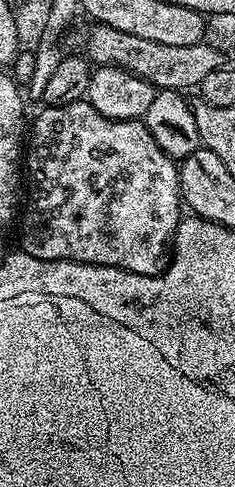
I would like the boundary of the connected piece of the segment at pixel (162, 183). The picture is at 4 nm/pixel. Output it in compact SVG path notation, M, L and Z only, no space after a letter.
M86 100L77 101L74 103L66 104L65 106L47 106L45 105L42 109L40 115L36 118L36 123L31 123L30 126L30 141L26 146L26 178L32 181L32 199L28 202L28 207L23 207L22 217L18 222L18 230L20 226L20 246L19 249L23 251L25 254L29 254L30 256L34 256L38 260L54 260L55 262L69 261L69 262L89 262L90 264L94 264L95 266L113 266L114 268L118 268L119 270L129 270L130 272L134 272L135 274L151 274L153 276L157 274L164 273L166 269L166 259L170 254L170 243L175 239L176 229L182 225L182 218L180 218L180 210L182 211L182 199L180 197L180 172L177 166L177 163L174 159L171 158L169 154L166 152L162 152L160 148L158 148L158 142L154 140L154 136L150 136L150 132L144 126L143 121L140 120L114 120L113 118L107 118L106 116L102 116L102 112L98 112L95 108L93 108L90 103Z

